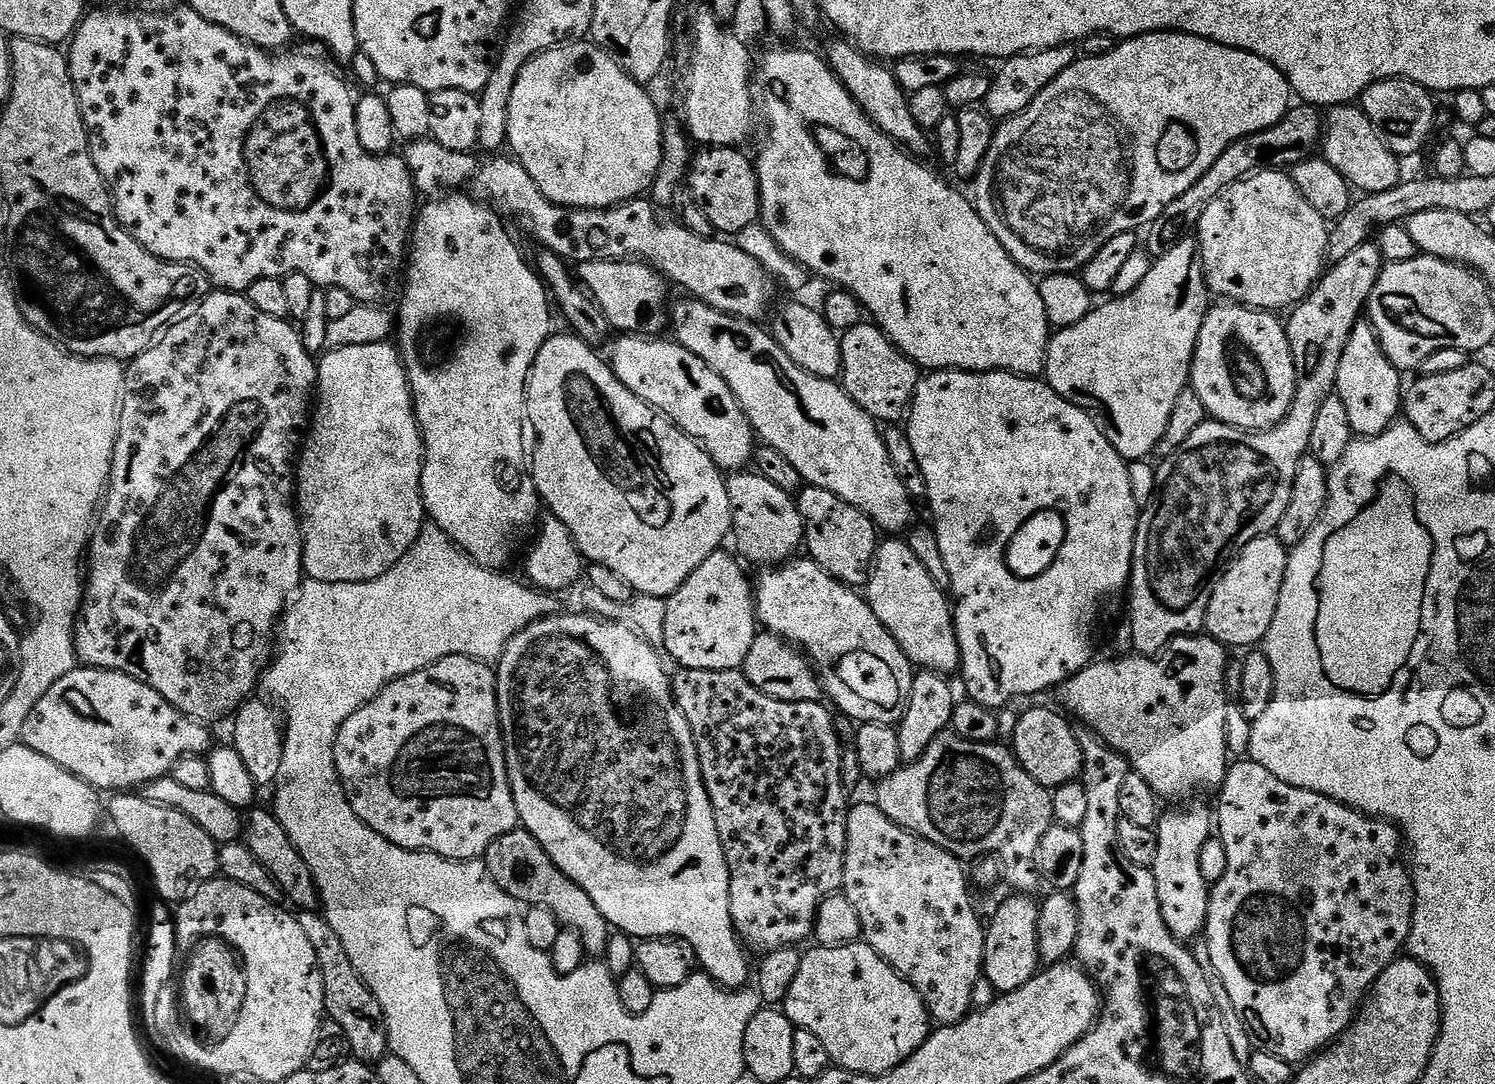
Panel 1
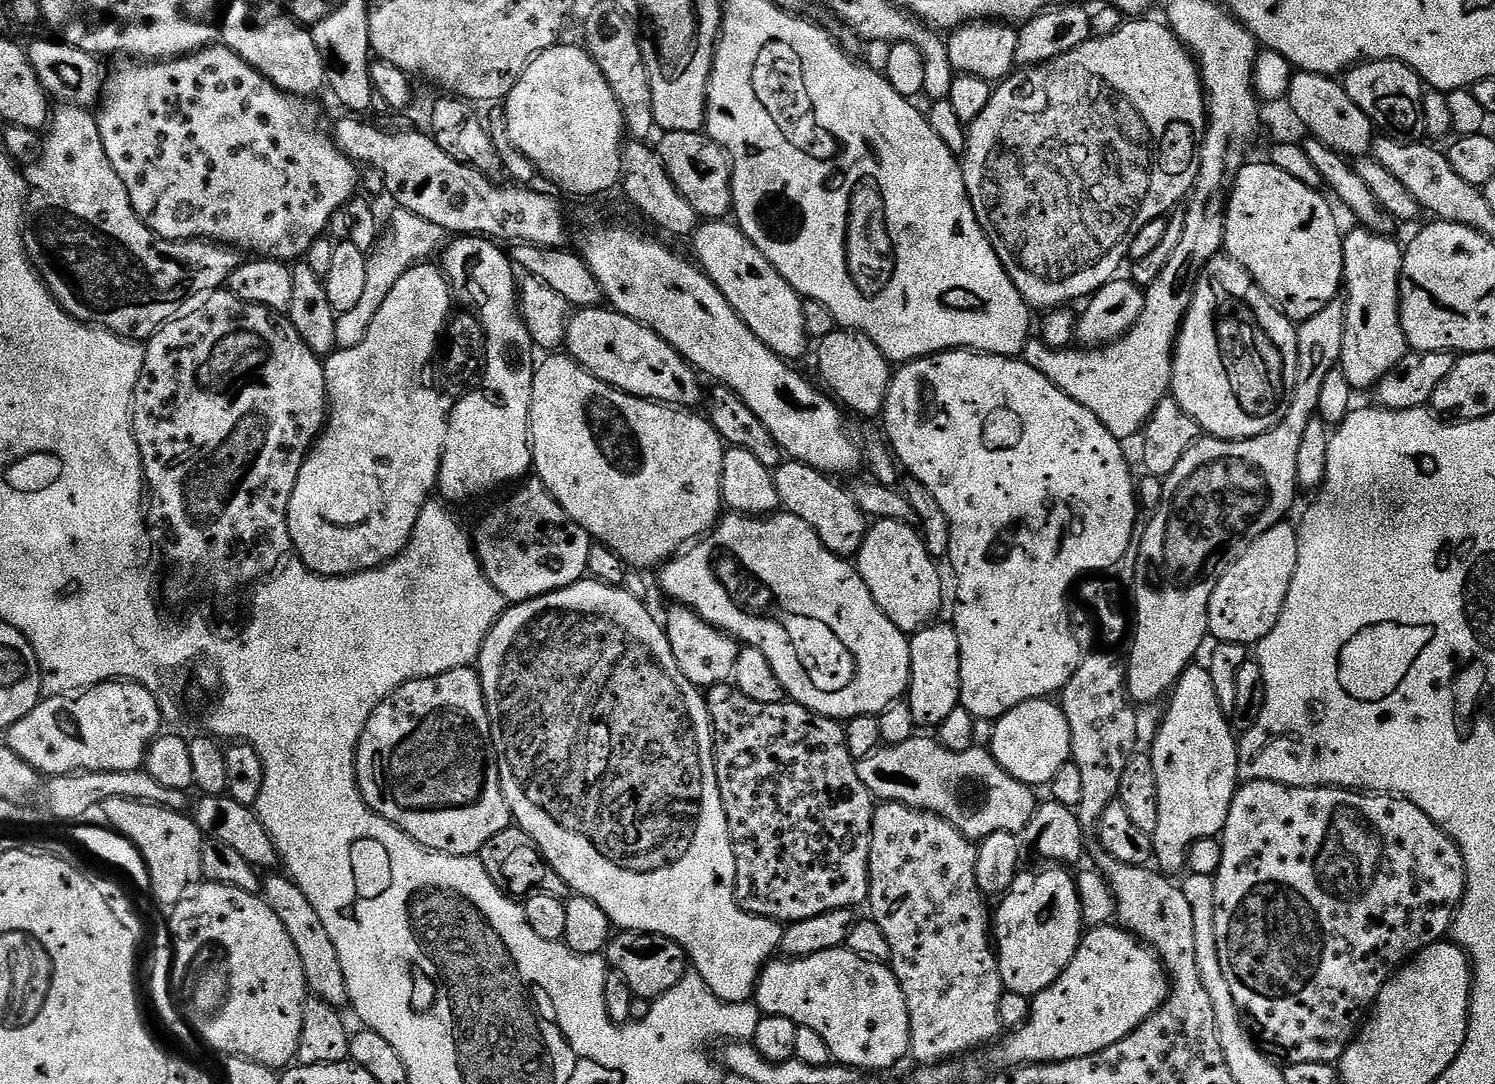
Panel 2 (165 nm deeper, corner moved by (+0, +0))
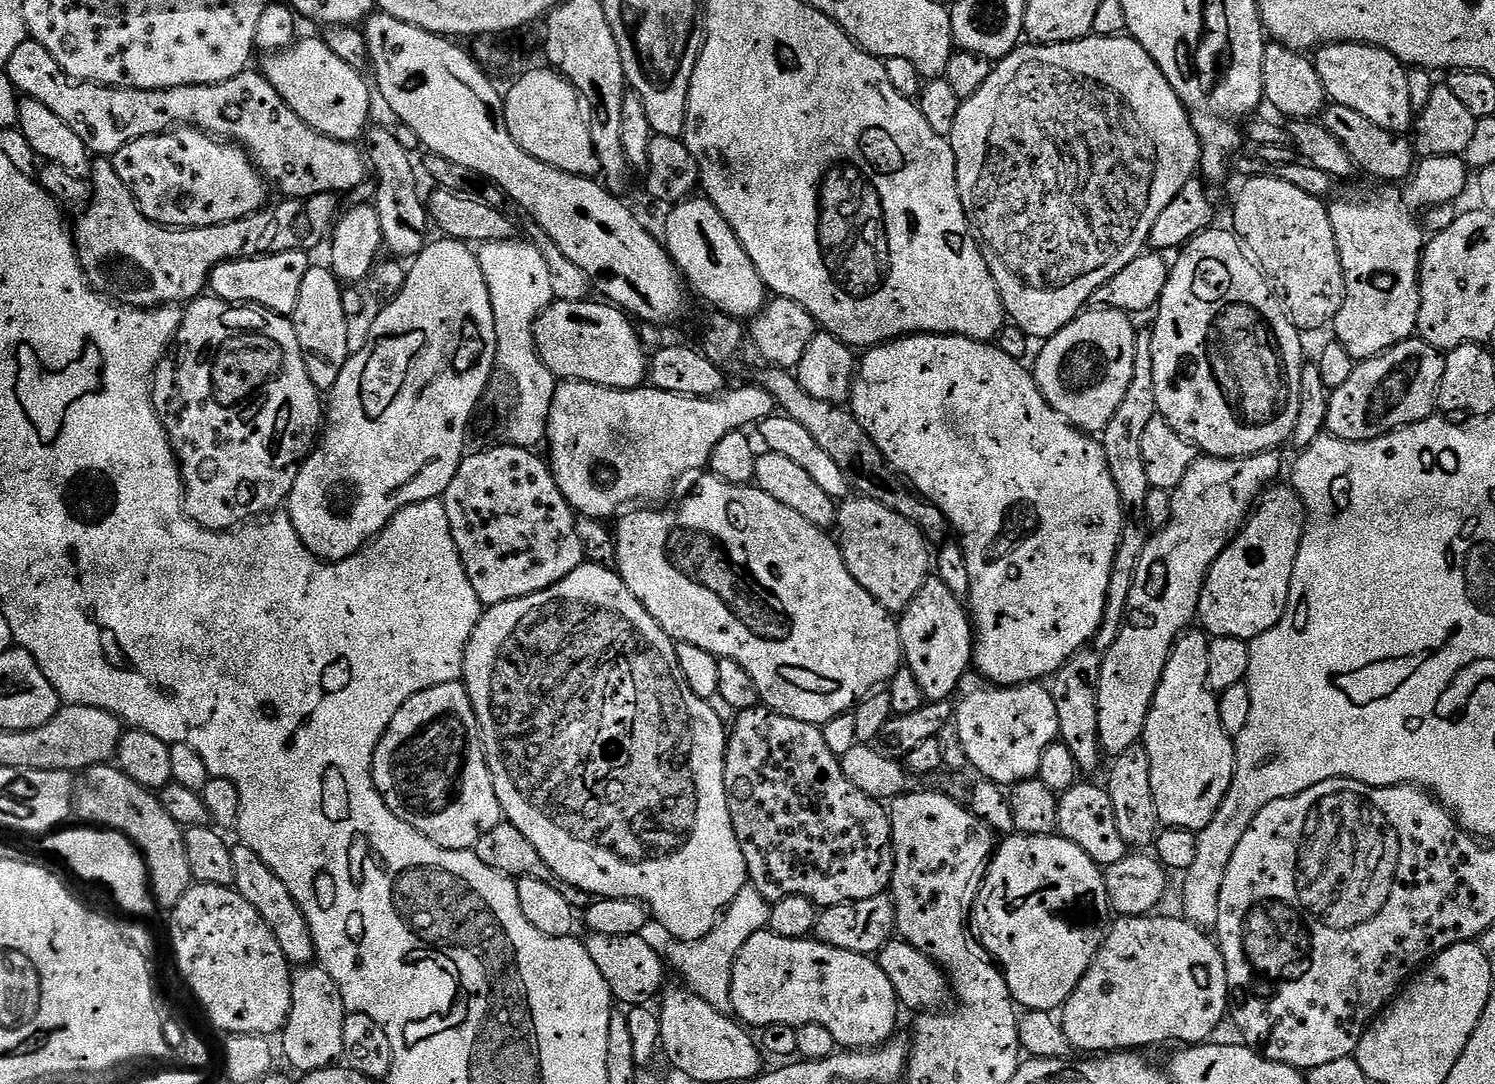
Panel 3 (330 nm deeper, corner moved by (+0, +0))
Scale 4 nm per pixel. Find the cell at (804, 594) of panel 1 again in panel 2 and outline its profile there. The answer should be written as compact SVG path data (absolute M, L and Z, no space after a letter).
M780 510L775 514L759 518L743 514L725 515L703 539L685 547L683 551L663 565L659 575L661 574L660 584L672 602L692 609L707 624L712 624L720 631L728 633L733 640L741 645L762 650L762 654L766 654L766 662L770 662L778 682L784 688L787 699L791 703L800 704L806 710L817 712L820 716L829 716L831 720L837 722L849 722L856 716L879 717L881 712L897 703L907 693L908 679L910 678L910 640L902 630L898 630L898 626L894 626L894 622L890 622L890 618L886 618L886 614L882 614L878 602L874 602L874 598L859 571L853 565L851 568L848 564L851 563L845 557L835 556L816 537L816 531L801 516Z

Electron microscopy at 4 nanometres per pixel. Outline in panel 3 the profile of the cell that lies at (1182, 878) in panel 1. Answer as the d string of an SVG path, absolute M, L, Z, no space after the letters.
M1203 630L1192 631L1185 631L1178 637L1175 646L1172 647L1172 653L1166 662L1166 670L1162 670L1160 685L1152 699L1152 708L1148 711L1142 743L1146 754L1150 754L1150 787L1154 789L1154 806L1158 806L1158 818L1161 825L1164 828L1185 828L1187 832L1198 834L1212 821L1214 814L1222 806L1222 798L1226 798L1226 794L1230 790L1232 779L1234 778L1234 770L1236 769L1236 746L1233 737L1229 736L1228 731L1222 726L1220 715L1218 714L1217 697L1213 695L1208 687L1208 641L1210 637Z

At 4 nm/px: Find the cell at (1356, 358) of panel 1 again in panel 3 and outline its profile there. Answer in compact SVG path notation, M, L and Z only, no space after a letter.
M1425 156L1417 163L1414 175L1403 187L1380 186L1377 192L1356 192L1352 200L1333 199L1333 204L1327 205L1346 282L1342 310L1338 310L1334 321L1335 339L1344 347L1346 354L1352 356L1353 361L1381 356L1396 344L1413 339L1420 317L1420 257L1424 255L1426 243L1426 233L1418 216L1416 220L1416 211L1419 208L1427 210L1433 204L1459 201L1468 184L1468 175L1470 169L1460 156Z

